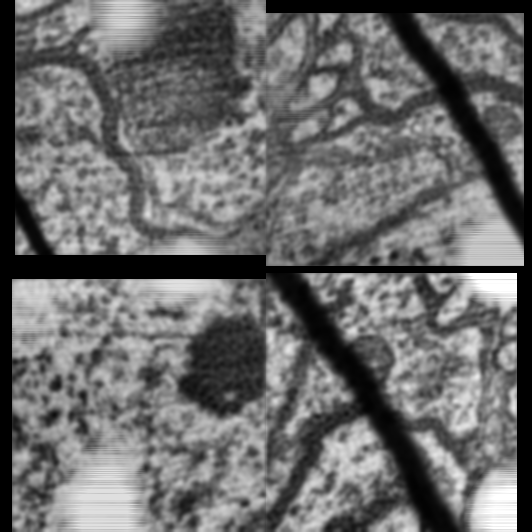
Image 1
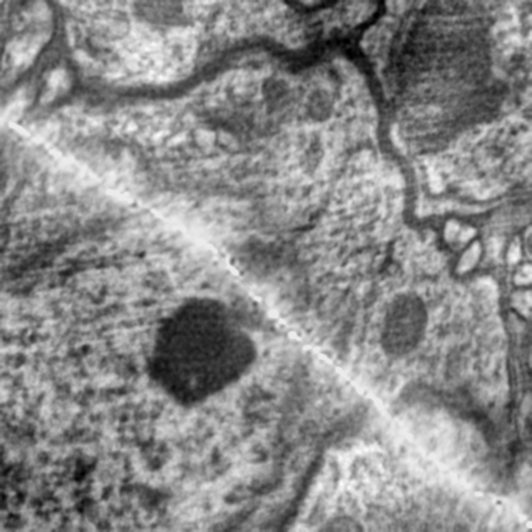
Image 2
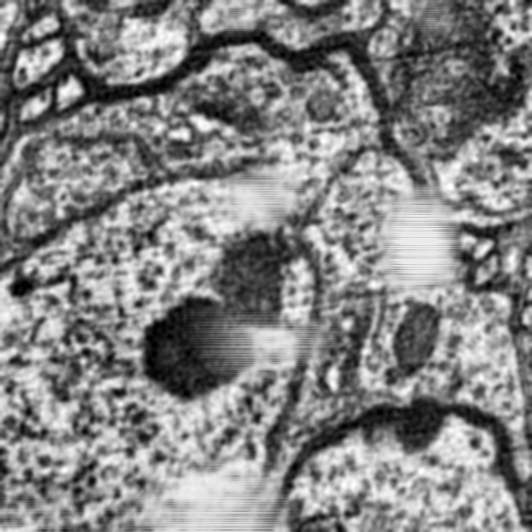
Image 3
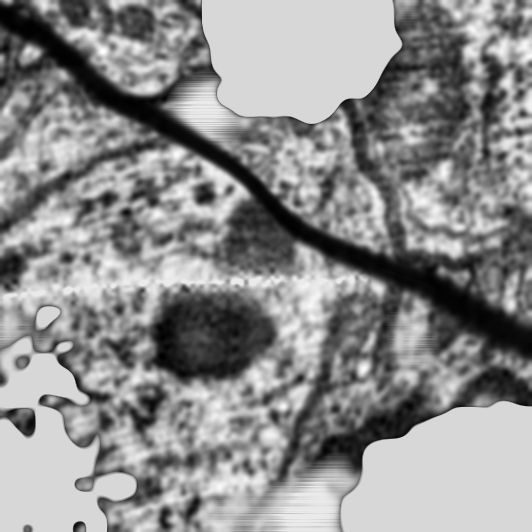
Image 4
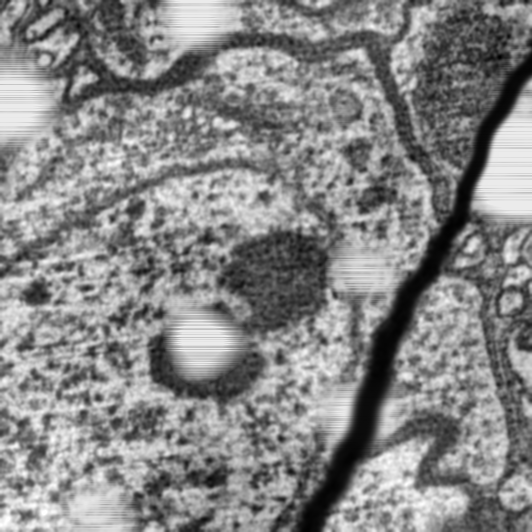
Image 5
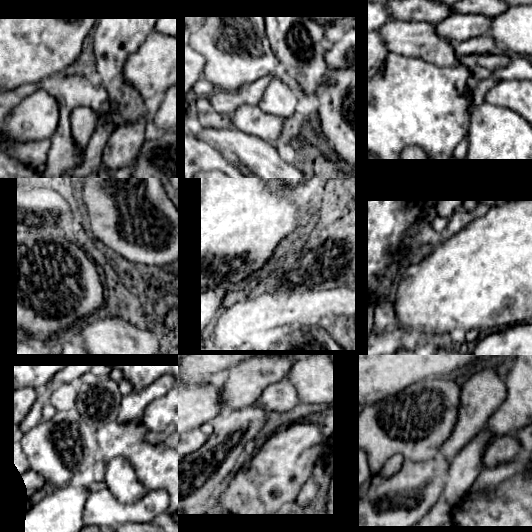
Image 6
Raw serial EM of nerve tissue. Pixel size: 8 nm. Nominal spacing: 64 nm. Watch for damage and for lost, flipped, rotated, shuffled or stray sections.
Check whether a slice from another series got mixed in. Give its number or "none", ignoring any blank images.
6

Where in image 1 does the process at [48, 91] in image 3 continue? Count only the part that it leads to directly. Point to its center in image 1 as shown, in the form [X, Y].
[315, 124]

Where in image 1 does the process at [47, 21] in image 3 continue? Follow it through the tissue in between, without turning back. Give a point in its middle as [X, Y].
[341, 55]

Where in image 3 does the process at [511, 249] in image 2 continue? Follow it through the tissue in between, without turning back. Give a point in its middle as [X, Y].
[531, 262]

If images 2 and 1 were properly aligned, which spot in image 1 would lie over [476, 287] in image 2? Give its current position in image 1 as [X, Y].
[458, 338]

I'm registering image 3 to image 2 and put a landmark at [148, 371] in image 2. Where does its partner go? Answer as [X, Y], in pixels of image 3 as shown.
[147, 374]

